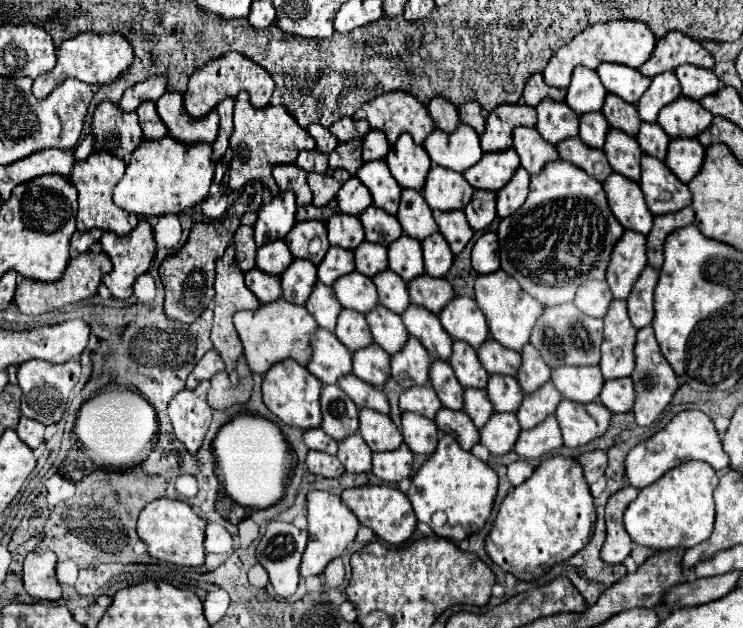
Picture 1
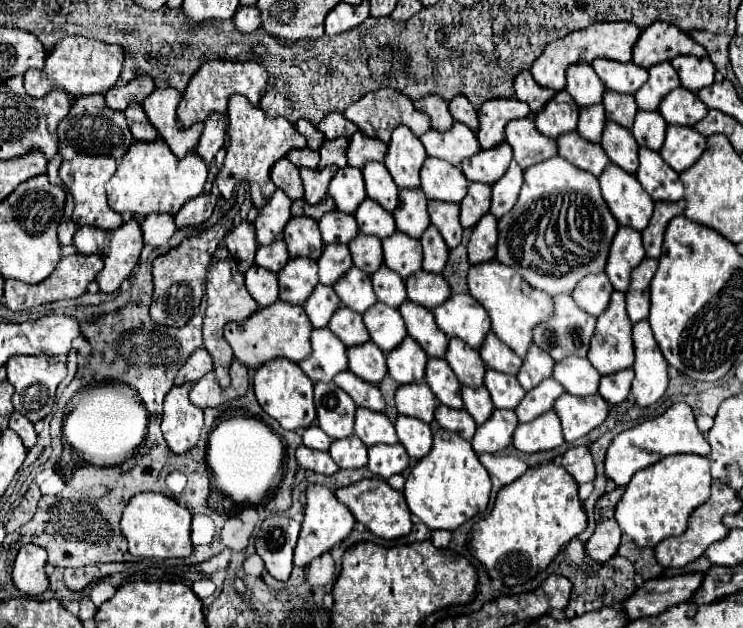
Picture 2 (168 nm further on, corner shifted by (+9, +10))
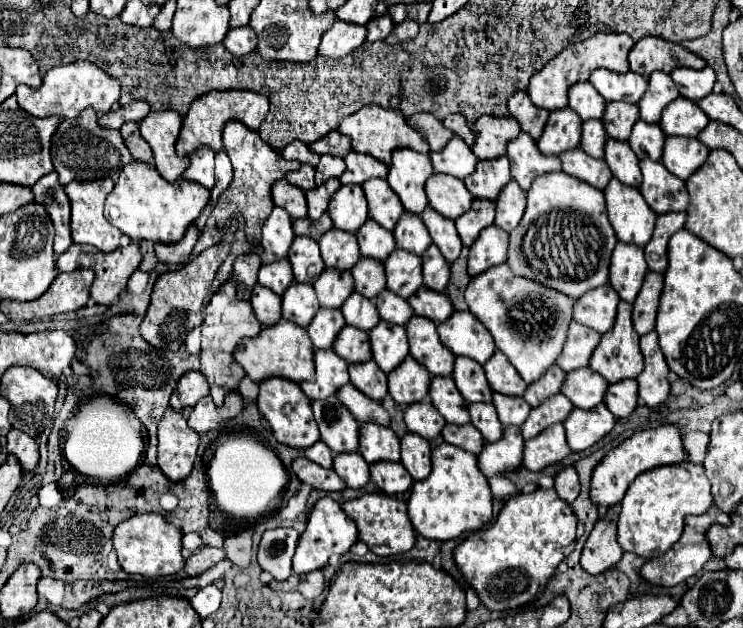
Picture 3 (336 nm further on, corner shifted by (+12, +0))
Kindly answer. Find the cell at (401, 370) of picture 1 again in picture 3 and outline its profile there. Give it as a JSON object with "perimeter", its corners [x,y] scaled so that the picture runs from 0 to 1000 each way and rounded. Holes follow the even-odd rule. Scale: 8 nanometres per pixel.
{"perimeter":[[[552,565],[522,594],[522,626],[533,642],[563,642],[576,626],[579,610],[579,591],[573,584],[565,584]]]}

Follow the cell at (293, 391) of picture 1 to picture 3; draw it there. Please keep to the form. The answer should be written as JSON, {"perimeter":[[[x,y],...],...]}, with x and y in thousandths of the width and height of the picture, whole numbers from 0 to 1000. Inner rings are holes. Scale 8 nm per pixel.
{"perimeter":[[[361,600],[350,610],[350,629],[347,629],[345,642],[347,642],[350,661],[358,667],[366,693],[377,705],[382,705],[388,712],[409,715],[409,712],[417,712],[420,705],[431,702],[431,689],[428,689],[428,677],[420,661],[417,635],[409,629],[409,623],[404,623],[401,610],[396,610],[390,604],[380,604],[380,600]]]}

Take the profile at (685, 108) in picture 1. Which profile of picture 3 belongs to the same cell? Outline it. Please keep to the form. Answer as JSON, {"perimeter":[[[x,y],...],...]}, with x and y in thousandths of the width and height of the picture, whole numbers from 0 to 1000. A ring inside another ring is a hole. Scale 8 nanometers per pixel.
{"perimeter":[[[921,154],[907,158],[891,180],[888,202],[896,209],[896,215],[915,215],[915,218],[937,218],[950,199],[953,186],[934,161],[926,161]]]}

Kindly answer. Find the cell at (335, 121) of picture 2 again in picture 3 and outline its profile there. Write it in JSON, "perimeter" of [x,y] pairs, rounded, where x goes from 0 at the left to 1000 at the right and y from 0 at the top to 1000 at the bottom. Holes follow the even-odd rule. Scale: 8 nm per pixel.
{"perimeter":[[[444,209],[441,215],[436,215],[433,221],[428,221],[425,228],[415,231],[420,240],[436,247],[436,244],[444,244],[444,247],[455,247],[455,250],[466,250],[471,244],[471,218],[460,215],[458,209]]]}

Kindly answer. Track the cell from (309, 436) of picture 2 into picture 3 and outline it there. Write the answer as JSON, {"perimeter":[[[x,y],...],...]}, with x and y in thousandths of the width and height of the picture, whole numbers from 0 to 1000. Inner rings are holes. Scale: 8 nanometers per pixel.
{"perimeter":[[[428,702],[428,705],[423,705],[420,712],[409,715],[409,725],[412,725],[417,734],[423,734],[423,737],[439,744],[439,747],[447,744],[447,731],[450,731],[450,728],[447,728],[447,718],[444,718],[433,702]]]}

